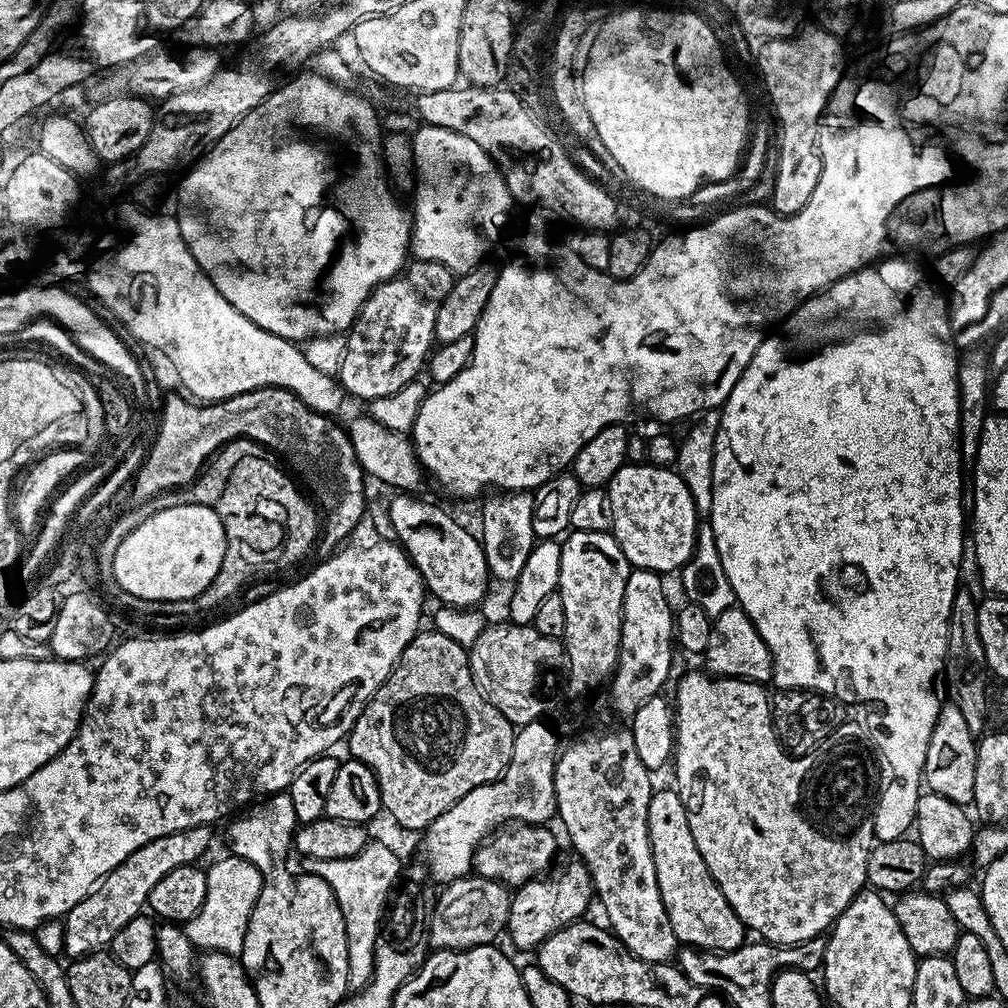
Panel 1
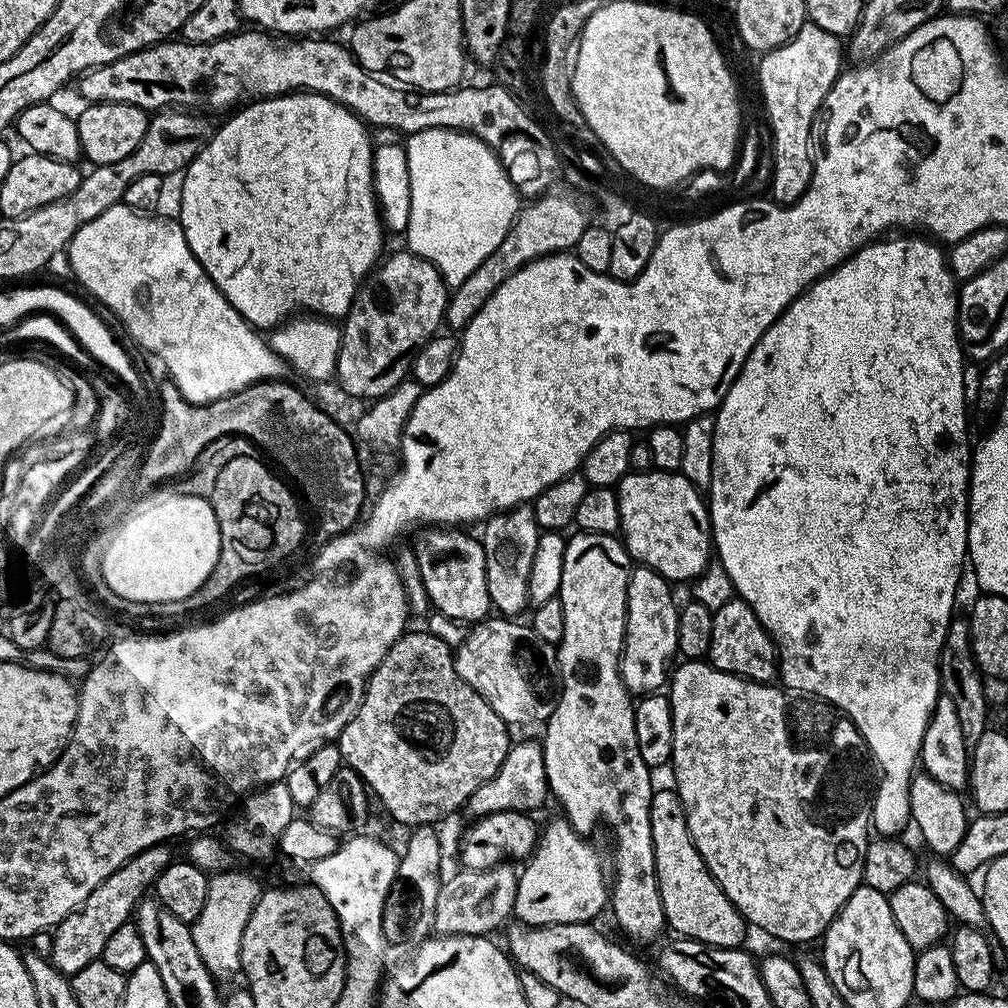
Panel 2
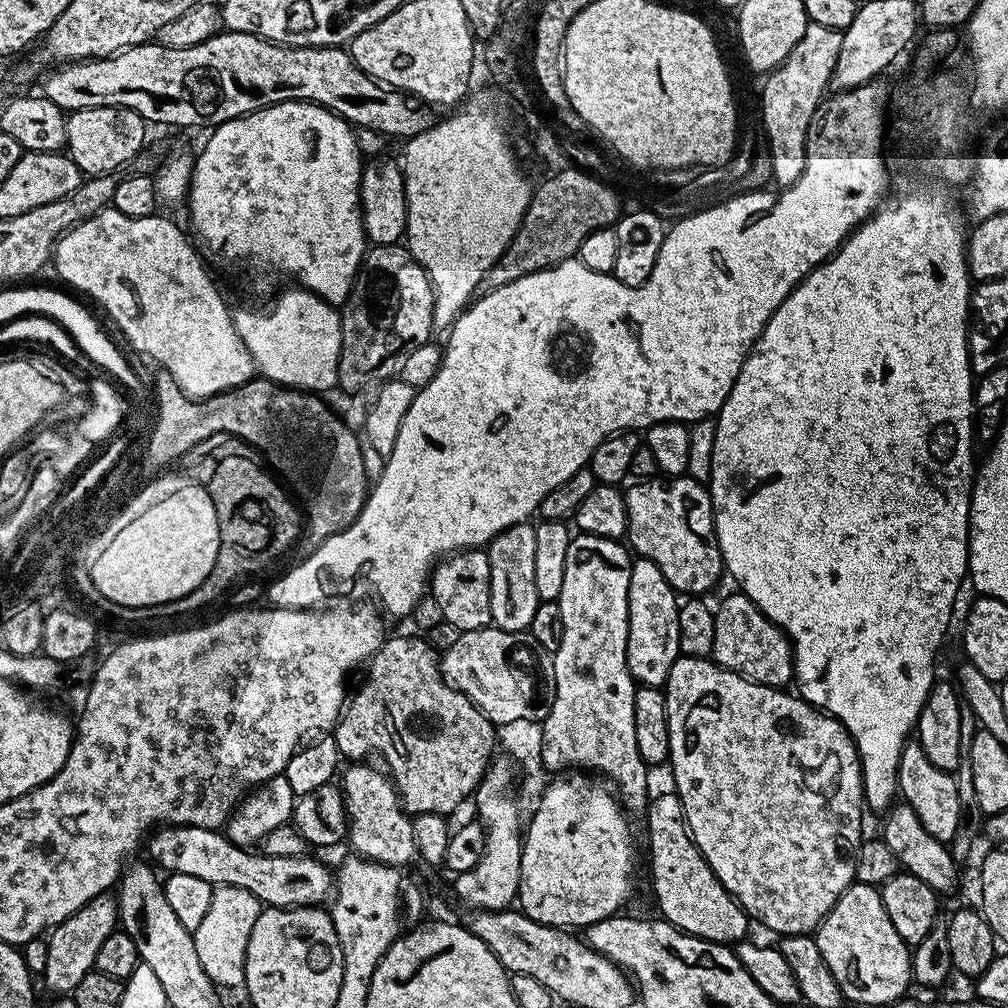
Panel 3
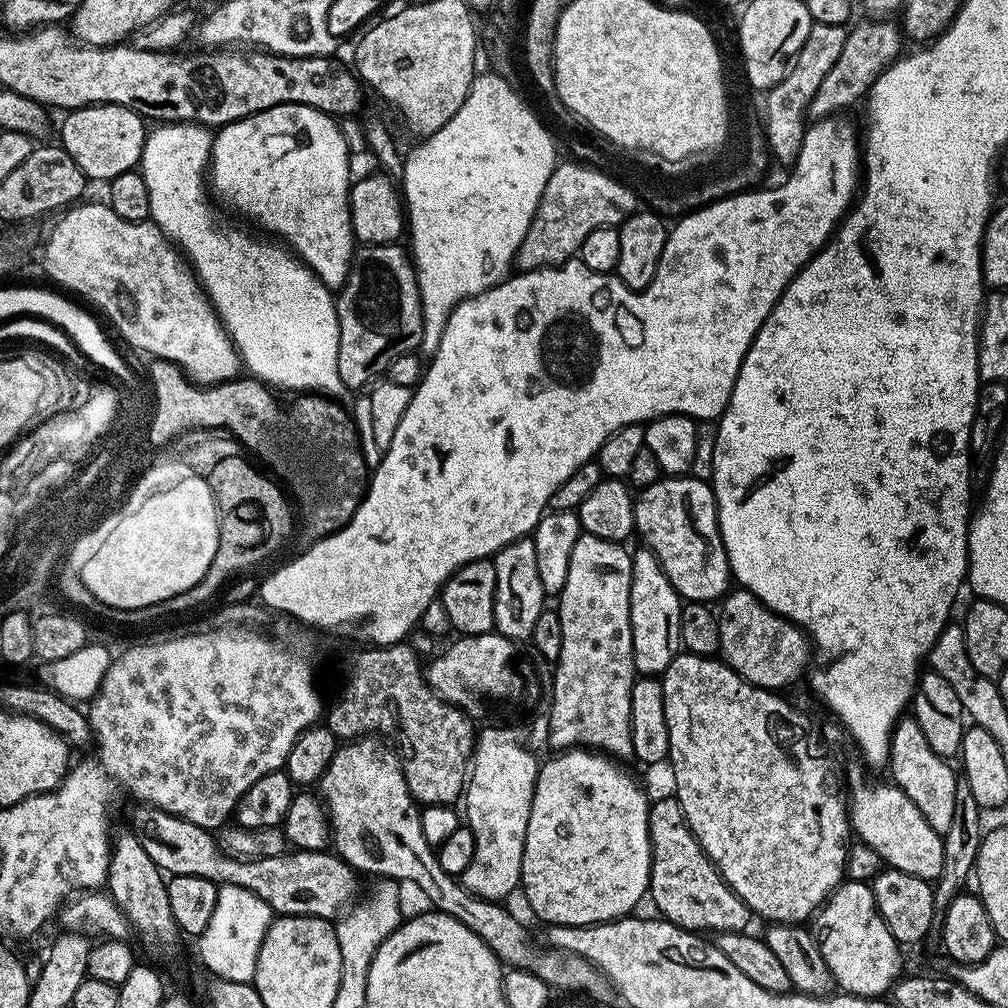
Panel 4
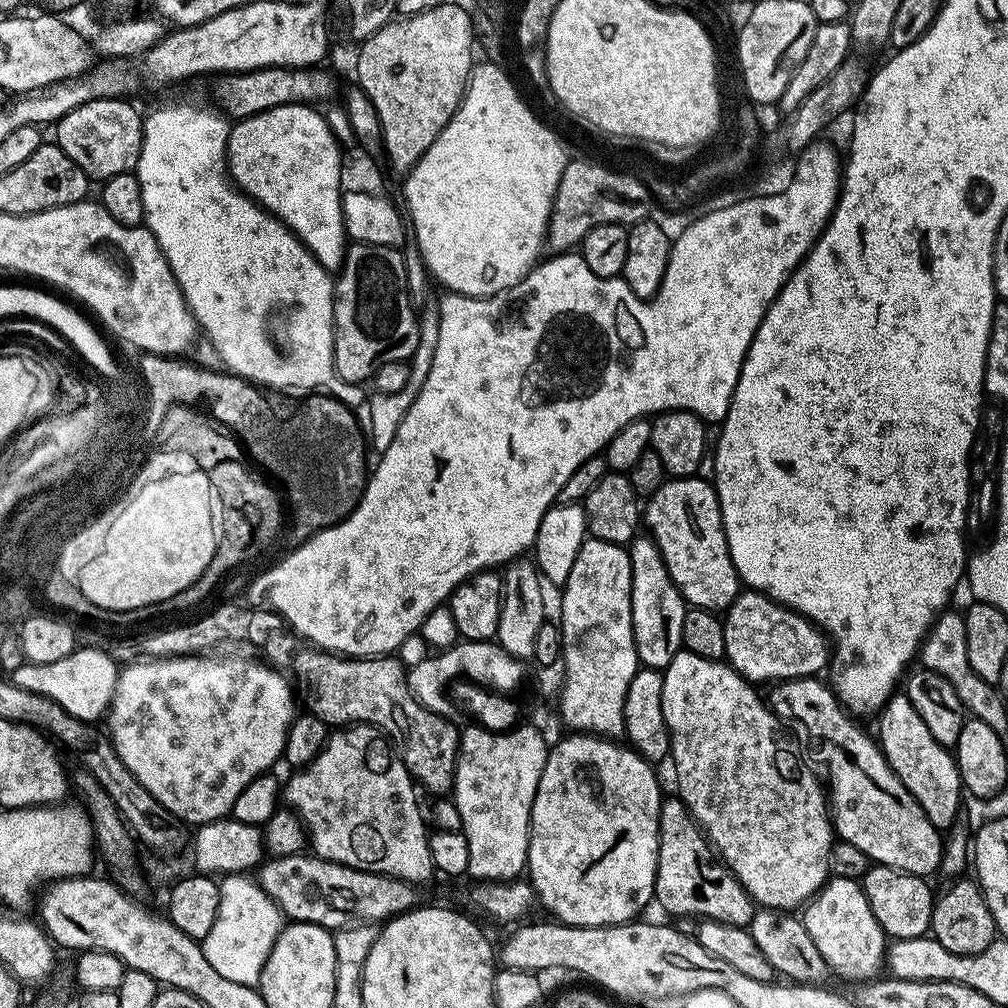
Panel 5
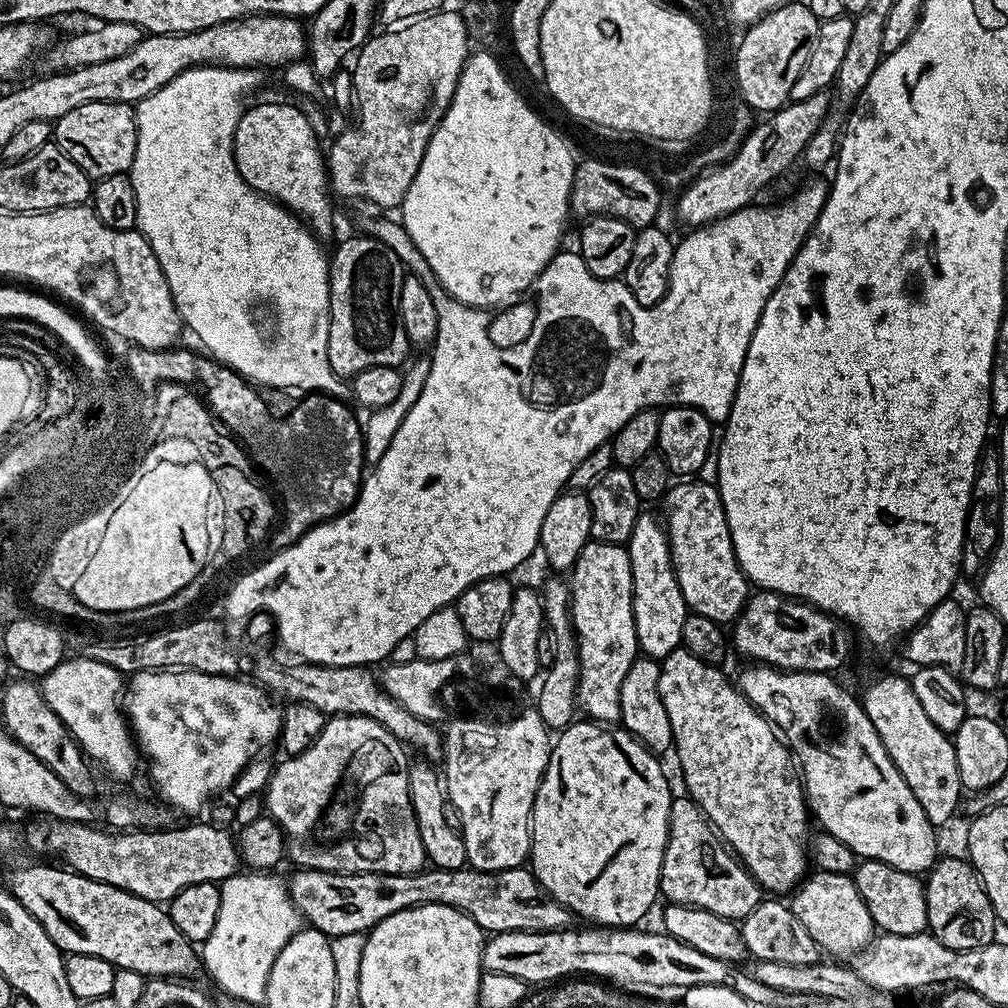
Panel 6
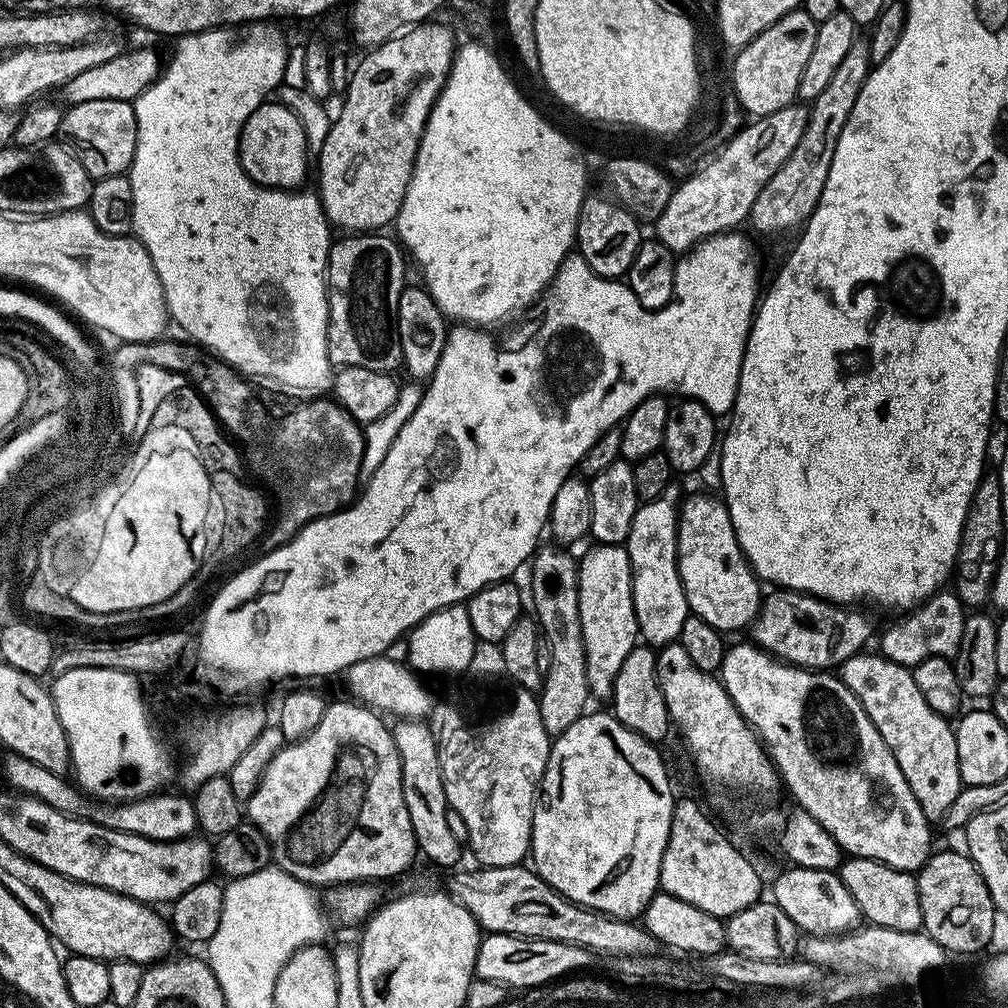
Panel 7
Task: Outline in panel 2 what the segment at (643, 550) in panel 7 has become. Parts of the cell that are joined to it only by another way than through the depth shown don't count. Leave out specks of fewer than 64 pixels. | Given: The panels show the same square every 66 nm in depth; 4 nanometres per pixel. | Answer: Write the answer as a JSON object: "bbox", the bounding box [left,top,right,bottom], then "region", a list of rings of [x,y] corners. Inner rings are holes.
{"bbox":[620,566,678,694],"region":[[[636,566],[631,569],[628,616],[624,620],[624,650],[620,654],[620,677],[629,693],[652,694],[669,683],[670,669],[678,656],[678,604],[672,601],[672,592],[668,588],[671,588],[669,581],[653,568]]]}

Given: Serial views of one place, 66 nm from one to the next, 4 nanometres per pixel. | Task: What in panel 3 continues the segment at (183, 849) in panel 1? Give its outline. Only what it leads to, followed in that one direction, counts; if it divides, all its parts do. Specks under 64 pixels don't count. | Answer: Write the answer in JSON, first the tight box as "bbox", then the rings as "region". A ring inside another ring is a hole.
{"bbox":[42,895,118,994],"region":[[[111,895],[95,896],[86,906],[82,906],[70,918],[56,925],[47,933],[46,966],[42,973],[44,984],[52,994],[75,993],[78,982],[86,978],[88,972],[96,967],[98,949],[111,932],[117,931],[118,913],[116,901]]]}

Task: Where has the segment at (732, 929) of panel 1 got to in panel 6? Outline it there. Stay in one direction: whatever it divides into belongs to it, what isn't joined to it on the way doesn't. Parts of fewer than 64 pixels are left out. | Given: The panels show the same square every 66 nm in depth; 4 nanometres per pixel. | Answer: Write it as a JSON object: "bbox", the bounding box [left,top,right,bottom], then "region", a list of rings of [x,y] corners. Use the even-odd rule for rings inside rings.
{"bbox":[660,794,762,921],"region":[[[687,794],[672,797],[668,841],[662,858],[660,891],[665,901],[710,910],[723,920],[744,921],[762,901],[762,889],[708,823],[703,810]]]}

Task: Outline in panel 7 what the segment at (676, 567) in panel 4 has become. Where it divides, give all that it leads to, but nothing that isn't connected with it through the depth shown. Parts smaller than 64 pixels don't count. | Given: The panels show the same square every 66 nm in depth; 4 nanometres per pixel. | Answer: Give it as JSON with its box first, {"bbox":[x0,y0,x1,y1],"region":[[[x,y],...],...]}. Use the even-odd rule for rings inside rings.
{"bbox":[676,495,762,634],"region":[[[704,495],[692,496],[679,505],[676,561],[689,613],[702,618],[702,622],[710,622],[722,634],[729,634],[739,628],[747,629],[755,620],[762,599],[762,584],[740,549],[728,505],[715,495]]]}

